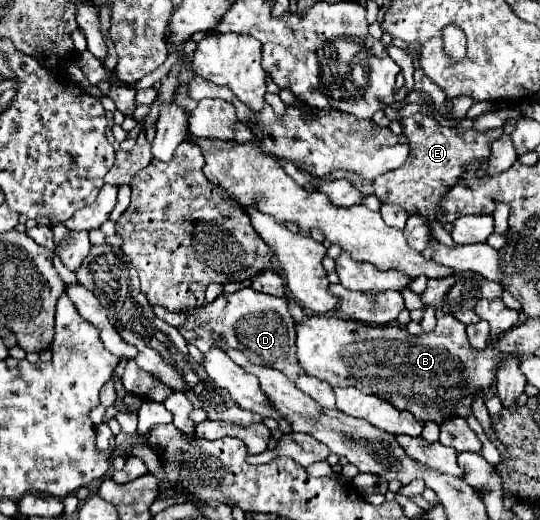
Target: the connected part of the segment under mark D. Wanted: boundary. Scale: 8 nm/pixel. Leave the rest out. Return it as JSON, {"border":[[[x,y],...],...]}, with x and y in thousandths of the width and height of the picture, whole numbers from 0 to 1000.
{"border":[[[448,554],[433,565],[404,569],[393,585],[378,585],[370,592],[341,600],[348,604],[348,612],[344,623],[330,635],[344,654],[359,654],[370,677],[396,669],[400,650],[411,642],[419,646],[422,665],[448,673],[470,700],[511,708],[533,727],[559,719],[559,704],[548,688],[548,623],[533,596],[533,573],[507,573],[467,554]]]}

